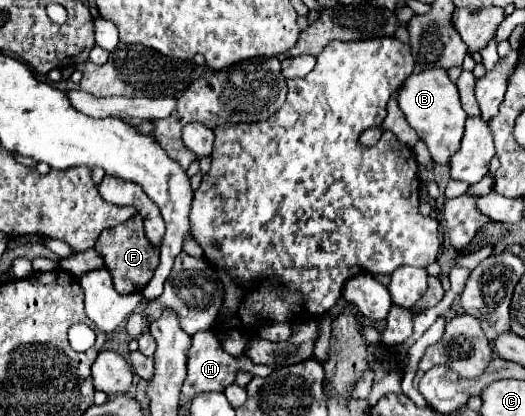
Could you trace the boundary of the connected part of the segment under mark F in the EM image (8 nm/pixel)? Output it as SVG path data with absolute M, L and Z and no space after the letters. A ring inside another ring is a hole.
M136 215L134 219L128 219L126 223L120 223L116 227L110 227L100 233L94 249L102 255L106 269L112 273L112 281L118 293L130 295L140 293L146 283L150 281L150 275L154 275L154 267L158 265L158 249L146 239L142 217Z

